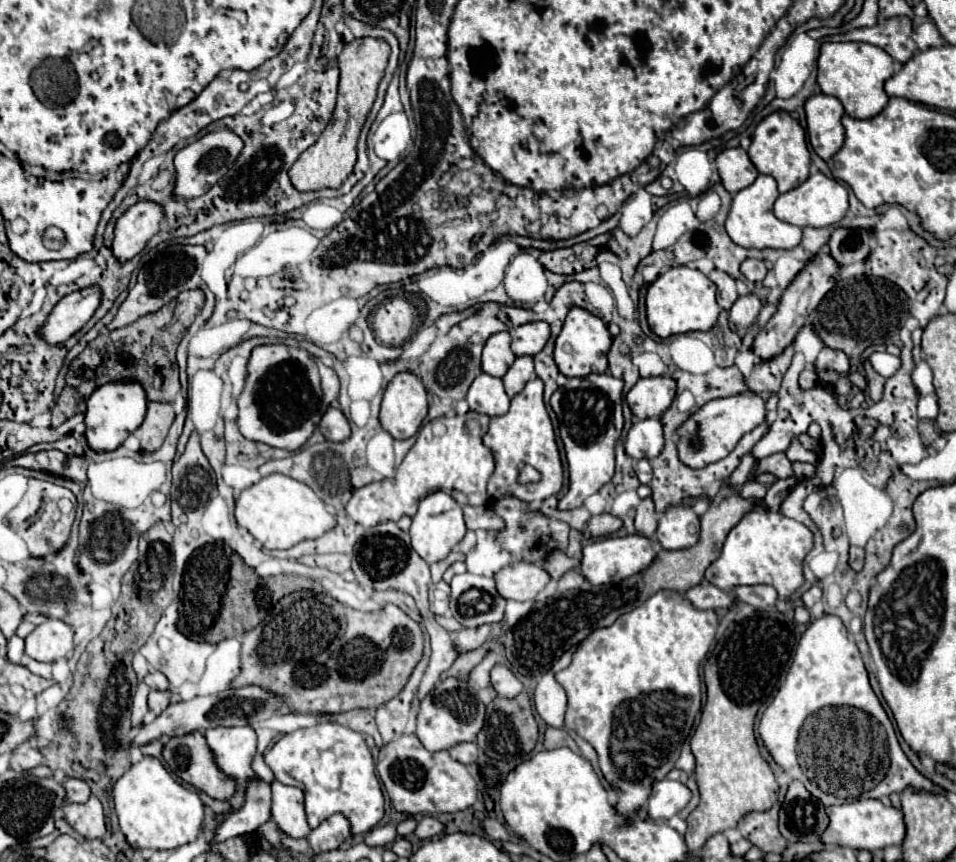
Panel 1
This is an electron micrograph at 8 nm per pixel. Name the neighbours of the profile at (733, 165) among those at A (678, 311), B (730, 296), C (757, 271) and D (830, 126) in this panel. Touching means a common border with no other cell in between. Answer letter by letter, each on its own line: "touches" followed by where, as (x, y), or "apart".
A: apart
B: apart
C: apart
D: apart

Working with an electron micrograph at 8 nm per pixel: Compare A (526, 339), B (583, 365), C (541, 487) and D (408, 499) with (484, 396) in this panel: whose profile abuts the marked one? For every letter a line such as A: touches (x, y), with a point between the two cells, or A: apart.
A: apart
B: apart
C: touches (506, 412)
D: touches (482, 412)

